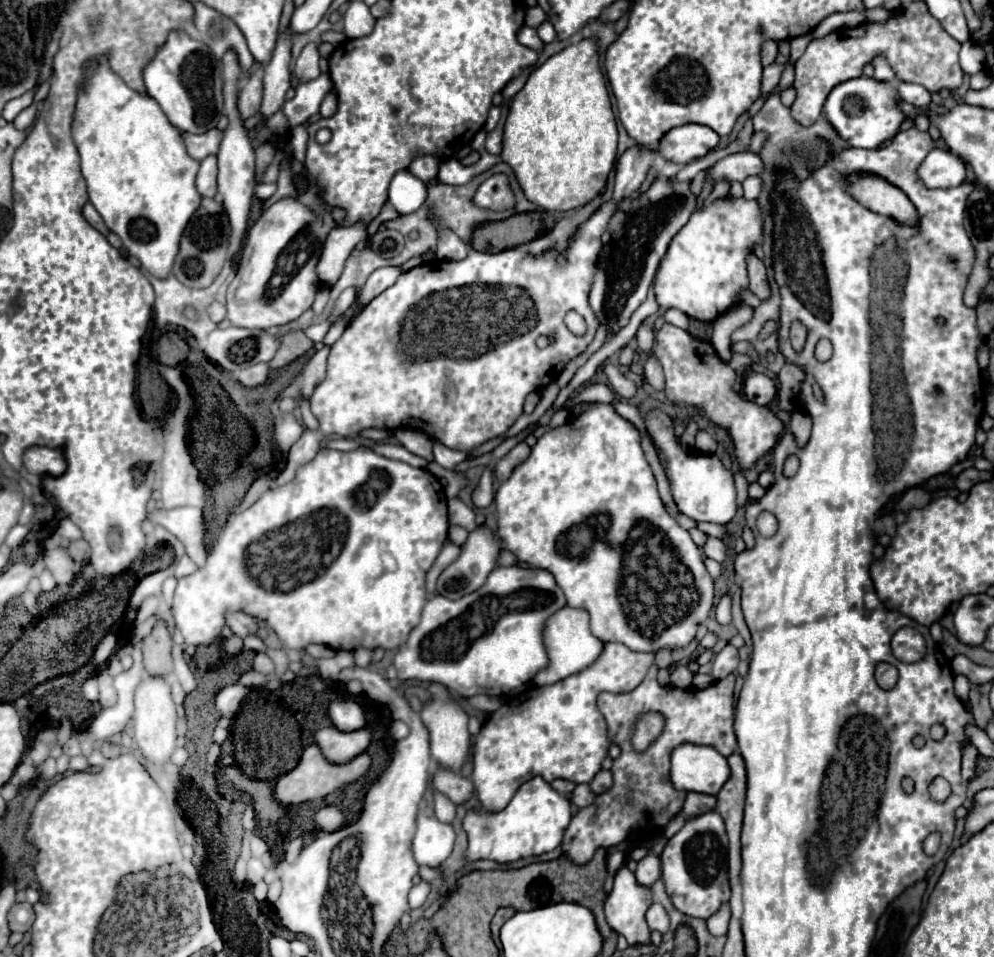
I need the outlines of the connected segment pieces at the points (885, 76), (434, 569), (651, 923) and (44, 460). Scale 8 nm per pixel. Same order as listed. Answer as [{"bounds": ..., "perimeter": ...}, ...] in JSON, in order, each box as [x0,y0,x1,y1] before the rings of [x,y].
[{"bounds":[872,55,896,81],"perimeter":[[[876,55],[872,59],[872,65],[874,65],[874,79],[878,79],[878,81],[896,81],[894,79],[896,73],[892,71],[892,67],[888,65],[884,55]]]},{"bounds":[426,541,458,593],"perimeter":[[[448,541],[448,543],[442,547],[438,559],[434,561],[434,565],[430,567],[430,571],[428,571],[428,575],[426,575],[426,589],[428,589],[428,593],[434,593],[434,591],[436,591],[436,581],[438,581],[438,577],[440,577],[440,573],[442,573],[456,557],[458,557],[458,545],[454,545],[452,541]]]},{"bounds":[646,903,670,933],"perimeter":[[[652,903],[648,913],[646,913],[646,921],[648,921],[648,927],[650,931],[660,931],[660,933],[666,933],[668,927],[670,927],[670,917],[668,917],[668,911],[660,905],[660,903]]]},{"bounds":[24,447,66,477],"perimeter":[[[30,447],[24,453],[24,467],[40,477],[58,477],[66,471],[66,459],[60,449]]]}]

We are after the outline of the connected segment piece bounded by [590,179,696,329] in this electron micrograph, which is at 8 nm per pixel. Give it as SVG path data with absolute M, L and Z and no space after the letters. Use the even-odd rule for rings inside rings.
M656 179L644 195L632 201L626 221L612 233L610 245L602 249L598 259L598 271L590 291L590 305L594 307L600 323L606 323L608 329L622 329L628 323L630 315L646 299L648 287L662 255L668 249L668 243L686 225L694 213L694 207L696 199L692 197L688 183L664 179Z

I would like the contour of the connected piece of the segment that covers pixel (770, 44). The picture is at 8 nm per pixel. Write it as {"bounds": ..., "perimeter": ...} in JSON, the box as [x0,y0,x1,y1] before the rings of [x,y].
{"bounds":[762,41,778,65],"perimeter":[[[764,41],[762,43],[762,65],[770,65],[770,63],[774,63],[774,59],[776,59],[776,55],[778,55],[778,45],[776,45],[776,41]]]}

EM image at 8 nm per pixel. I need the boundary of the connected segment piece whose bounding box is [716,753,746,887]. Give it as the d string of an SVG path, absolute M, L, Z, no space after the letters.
M732 753L728 757L730 765L730 777L716 795L718 805L716 811L724 817L726 833L730 839L730 867L728 867L728 881L730 887L740 883L740 871L742 871L742 857L740 857L740 831L742 831L742 819L744 819L744 795L746 795L746 769L744 761L738 753Z

